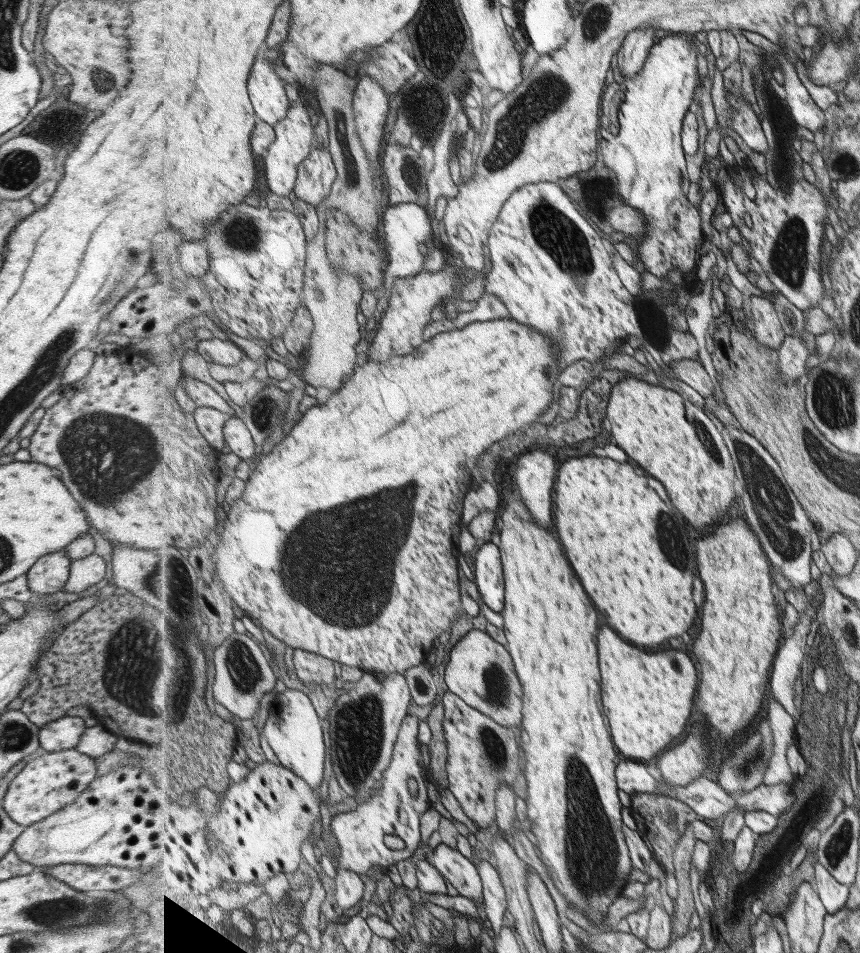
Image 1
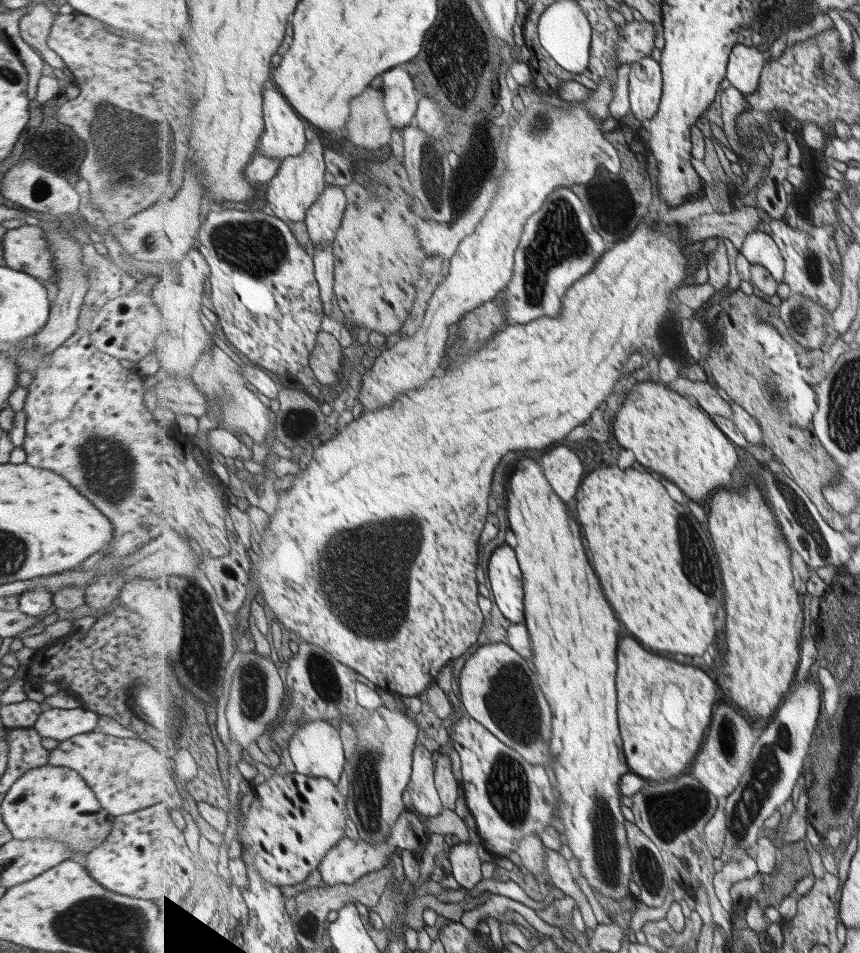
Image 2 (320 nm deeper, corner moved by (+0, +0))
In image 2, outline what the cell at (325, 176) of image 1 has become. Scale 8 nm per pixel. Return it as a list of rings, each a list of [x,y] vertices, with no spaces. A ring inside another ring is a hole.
[[[327,184],[324,193],[307,212],[305,224],[310,247],[323,248],[332,242],[335,243],[347,206],[348,198],[344,187]]]

